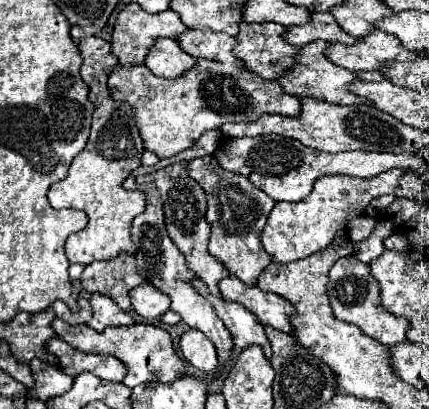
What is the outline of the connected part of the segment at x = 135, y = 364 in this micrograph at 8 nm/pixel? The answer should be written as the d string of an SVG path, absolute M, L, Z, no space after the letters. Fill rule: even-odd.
M62 320L52 322L54 332L66 340L70 346L76 346L78 350L92 352L92 354L110 354L120 358L128 366L128 374L124 378L124 384L128 388L134 388L144 382L174 382L186 374L186 362L176 354L172 346L170 334L152 324L136 324L136 326L122 326L122 328L108 328L104 332L96 332L86 324L80 326L70 326Z

